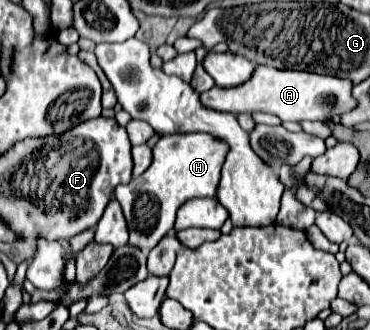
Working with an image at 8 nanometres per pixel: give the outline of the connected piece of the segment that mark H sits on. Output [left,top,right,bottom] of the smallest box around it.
[116,134,226,252]

